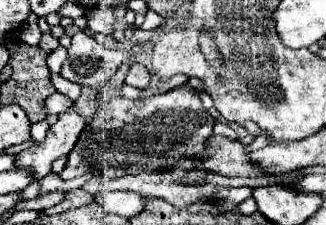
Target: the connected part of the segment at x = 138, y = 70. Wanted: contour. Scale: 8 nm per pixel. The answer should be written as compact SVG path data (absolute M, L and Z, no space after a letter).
M139 62L129 64L129 72L127 72L127 78L125 78L127 84L131 84L135 88L145 88L149 84L149 80L151 80L151 74L143 64L139 64Z

